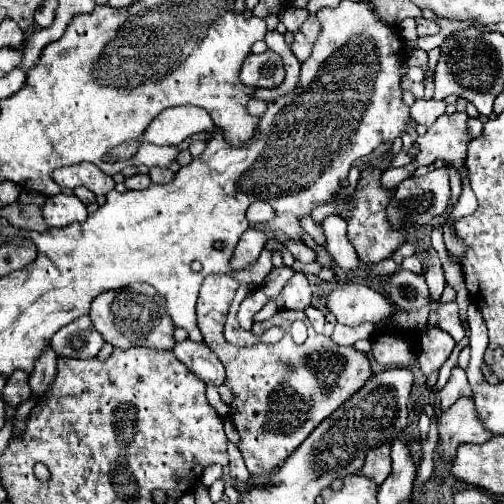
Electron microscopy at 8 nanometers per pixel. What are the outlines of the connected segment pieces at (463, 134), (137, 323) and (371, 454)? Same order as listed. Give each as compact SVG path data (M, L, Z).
M458 112L451 114L450 117L446 114L438 117L426 131L424 137L418 137L420 143L420 153L416 157L410 159L410 169L416 171L420 165L432 165L434 159L442 159L444 163L454 163L456 169L462 169L462 163L466 161L466 145L470 141L470 135L467 131L467 122L469 116L466 112Z
M134 283L122 291L108 291L94 299L90 309L94 329L104 337L106 343L118 349L148 347L158 351L170 351L174 347L174 323L168 317L166 299L146 283Z
M382 443L378 447L372 447L366 455L366 463L360 473L370 477L376 485L384 483L386 475L390 475L390 445Z

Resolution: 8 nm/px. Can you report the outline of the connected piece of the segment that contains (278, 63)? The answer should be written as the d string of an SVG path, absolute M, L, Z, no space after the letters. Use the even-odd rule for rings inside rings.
M264 51L260 55L248 55L240 71L242 83L250 87L276 87L284 79L282 57L274 51Z

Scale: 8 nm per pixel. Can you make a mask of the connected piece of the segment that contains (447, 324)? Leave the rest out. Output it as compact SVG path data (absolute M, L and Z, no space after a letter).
M446 303L438 307L438 327L454 337L454 341L462 341L466 337L460 319L458 319L458 305Z

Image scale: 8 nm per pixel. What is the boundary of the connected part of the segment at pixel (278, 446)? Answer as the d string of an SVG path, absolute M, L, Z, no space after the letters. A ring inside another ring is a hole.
M210 275L204 279L198 297L198 327L204 341L220 355L226 369L226 385L234 391L230 417L242 437L240 451L252 475L268 475L290 455L326 417L332 415L346 399L358 393L372 377L368 357L354 349L336 345L330 337L320 335L308 323L302 311L278 311L272 319L254 323L252 333L260 335L272 325L286 331L284 339L276 345L256 343L252 347L236 347L224 339L224 323L230 303L236 293L236 279L230 275ZM302 319L308 323L308 339L296 345L290 337L290 325Z

